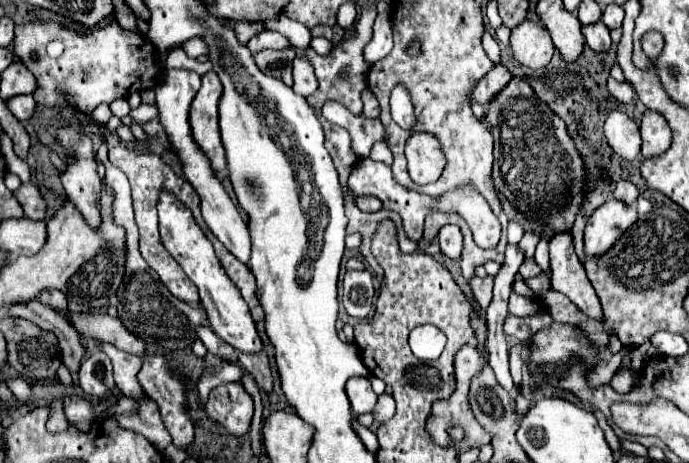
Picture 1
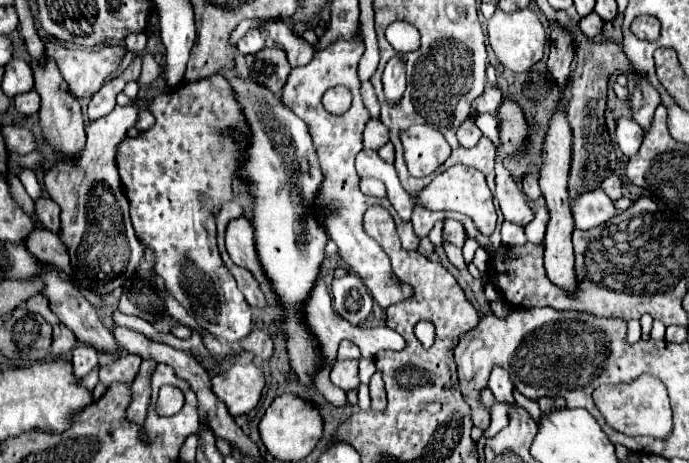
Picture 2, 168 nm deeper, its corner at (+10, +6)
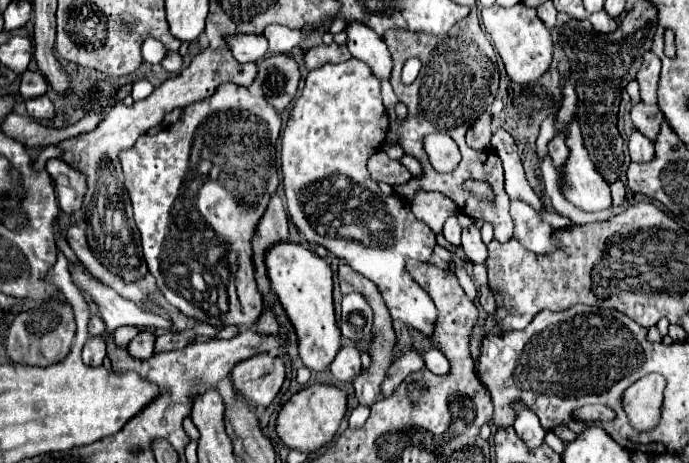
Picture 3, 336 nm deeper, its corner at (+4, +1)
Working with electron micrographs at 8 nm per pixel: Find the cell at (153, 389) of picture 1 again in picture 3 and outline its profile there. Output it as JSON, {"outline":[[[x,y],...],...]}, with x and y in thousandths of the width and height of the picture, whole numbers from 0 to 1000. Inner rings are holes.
{"outline":[[[209,715],[209,719],[203,719],[192,741],[189,741],[189,749],[186,749],[186,758],[189,758],[189,767],[194,767],[194,771],[200,771],[200,775],[215,775],[218,767],[221,767],[221,758],[224,758],[224,737],[226,737],[226,719],[224,715]]]}

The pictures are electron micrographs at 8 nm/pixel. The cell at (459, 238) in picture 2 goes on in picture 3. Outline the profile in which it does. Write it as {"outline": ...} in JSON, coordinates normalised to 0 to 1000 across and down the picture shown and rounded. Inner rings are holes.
{"outline":[[[688,486],[671,499],[671,529],[668,533],[673,538],[676,555],[685,568],[702,568],[708,555],[708,538],[705,538],[702,521],[697,516],[697,499]]]}

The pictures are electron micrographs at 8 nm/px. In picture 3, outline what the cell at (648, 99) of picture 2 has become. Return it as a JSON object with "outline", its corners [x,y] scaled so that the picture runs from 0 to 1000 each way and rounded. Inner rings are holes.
{"outline":[[[946,110],[935,114],[935,136],[923,162],[929,179],[929,205],[935,222],[952,222],[952,192],[955,192],[955,162],[958,162],[958,132]]]}

